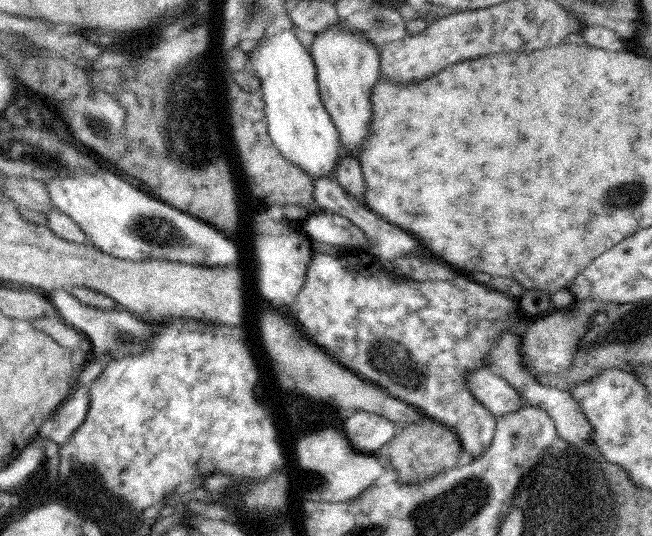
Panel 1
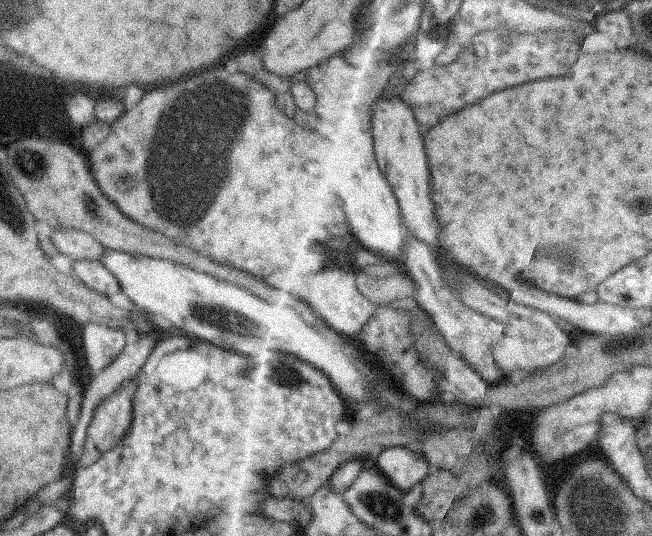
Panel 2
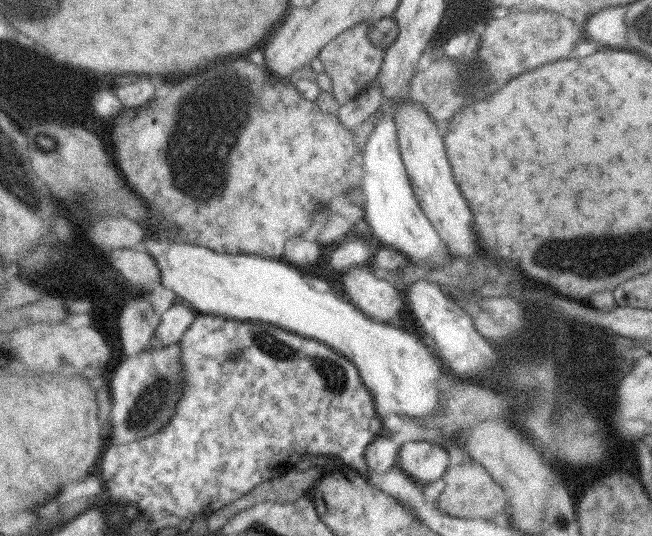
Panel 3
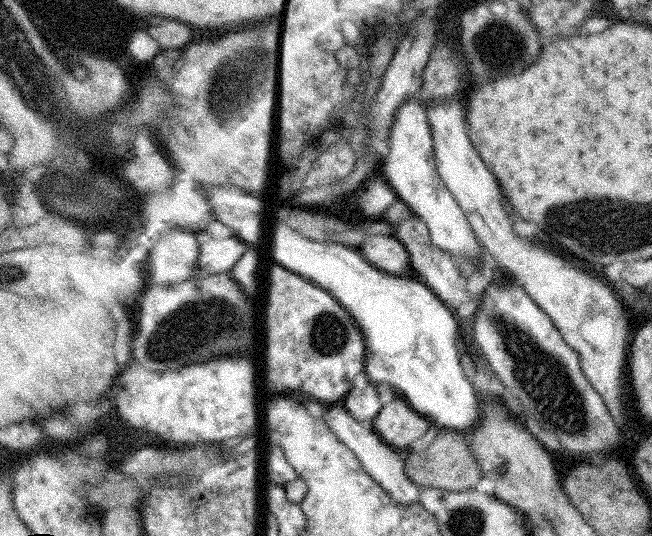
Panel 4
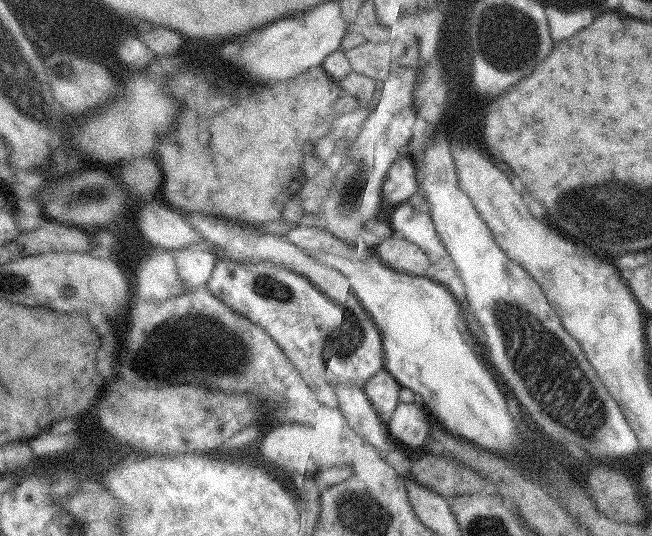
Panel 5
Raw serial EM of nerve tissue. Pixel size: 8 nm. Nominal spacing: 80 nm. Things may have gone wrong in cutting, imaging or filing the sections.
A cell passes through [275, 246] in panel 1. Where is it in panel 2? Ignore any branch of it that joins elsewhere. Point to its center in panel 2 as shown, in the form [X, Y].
[334, 296]

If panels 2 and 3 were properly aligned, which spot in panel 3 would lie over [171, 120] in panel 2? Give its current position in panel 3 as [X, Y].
[188, 100]

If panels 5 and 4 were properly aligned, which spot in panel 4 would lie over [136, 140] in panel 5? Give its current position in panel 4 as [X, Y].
[146, 134]

